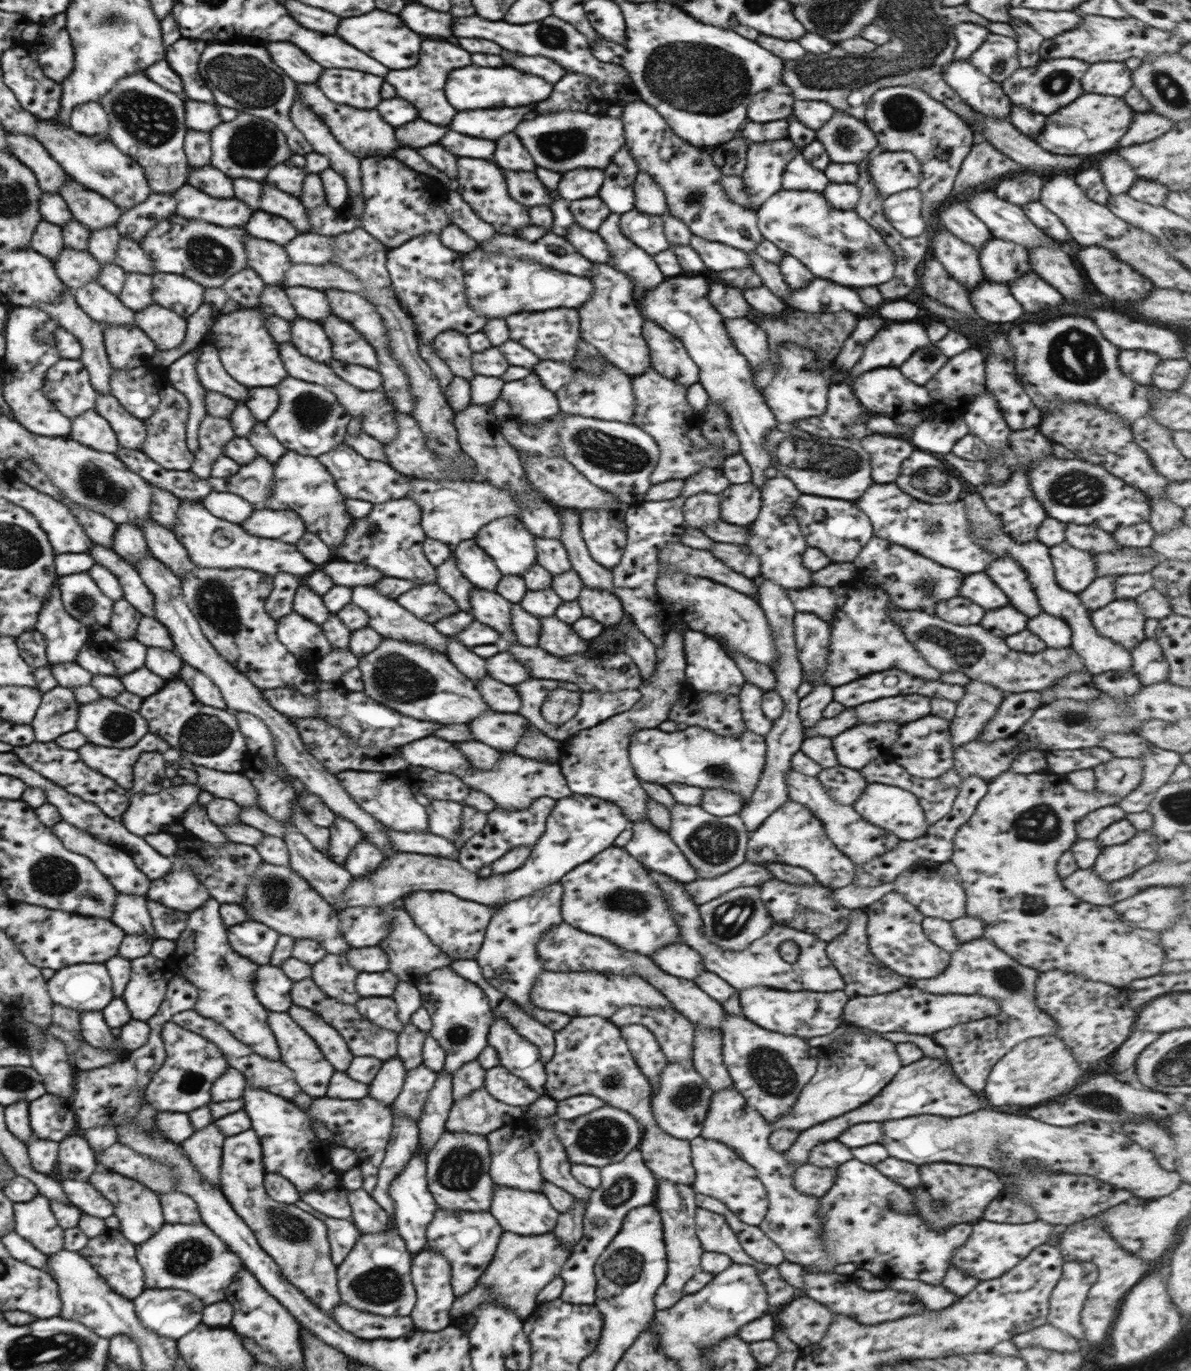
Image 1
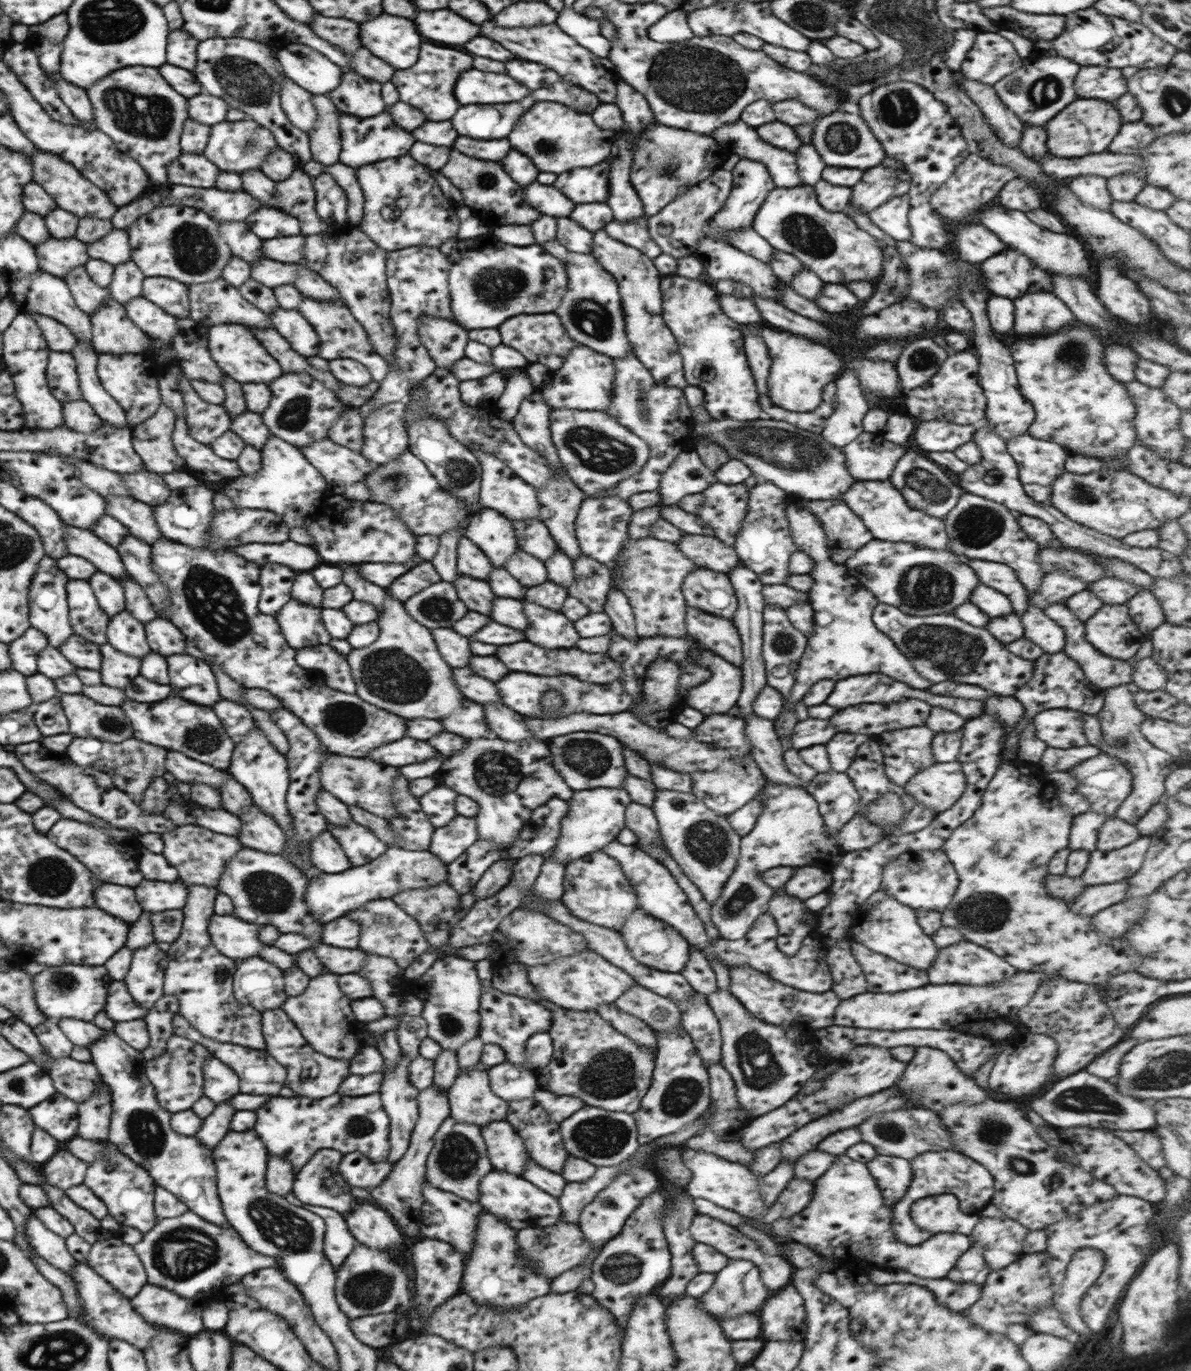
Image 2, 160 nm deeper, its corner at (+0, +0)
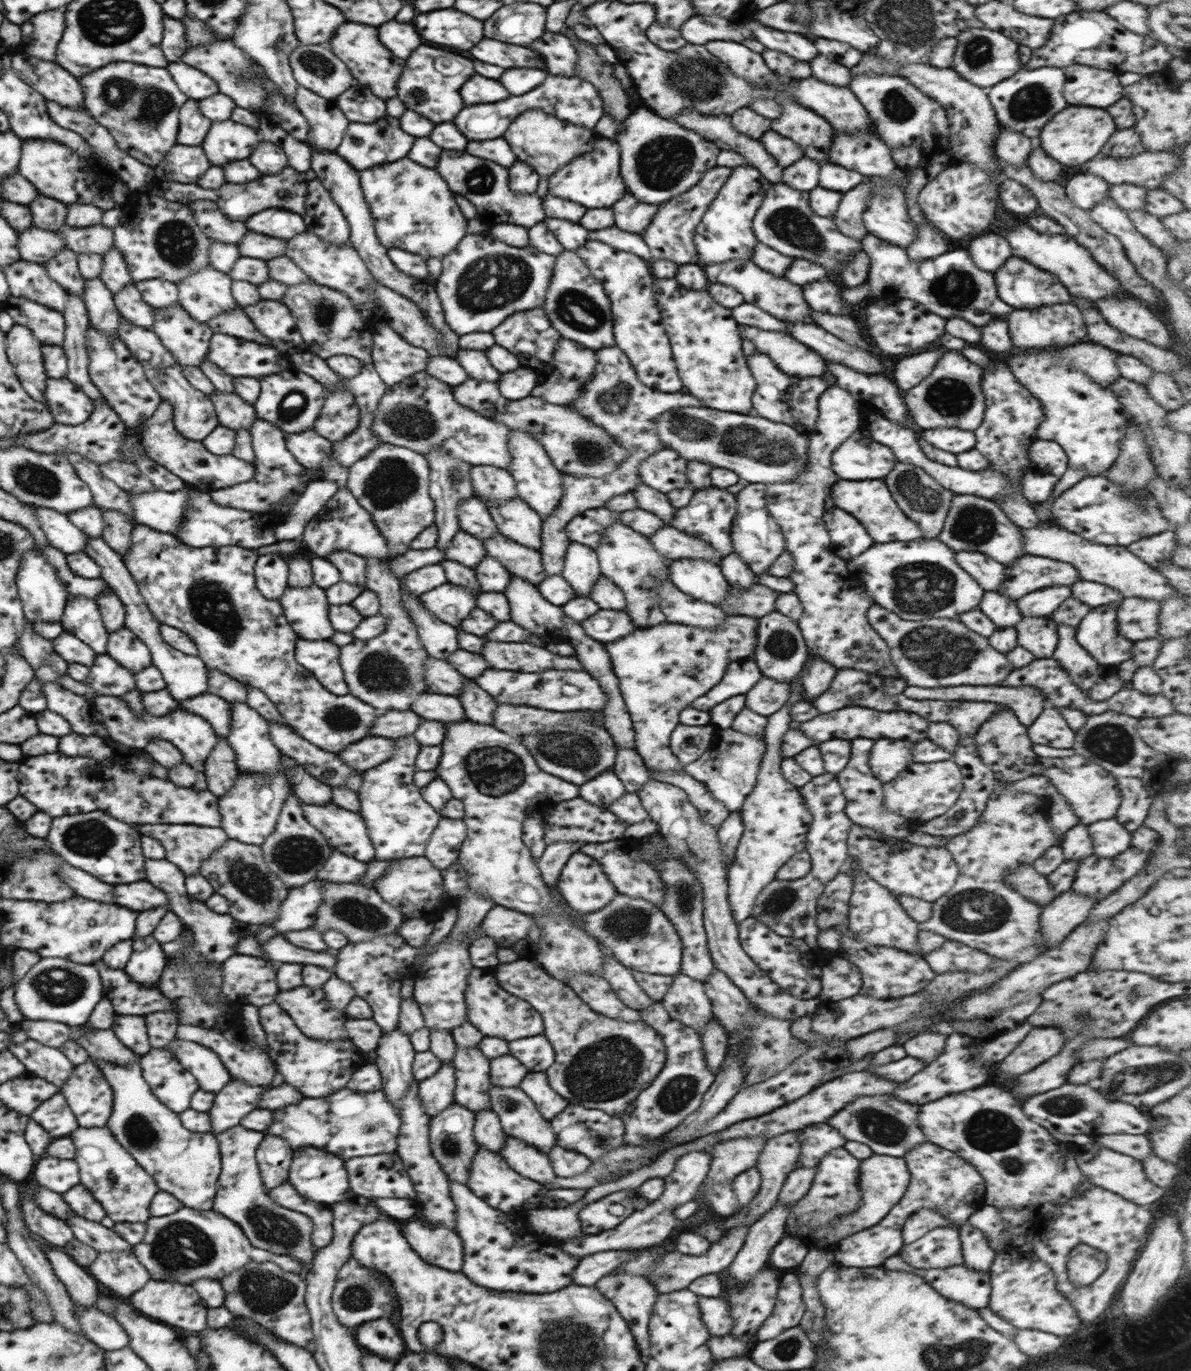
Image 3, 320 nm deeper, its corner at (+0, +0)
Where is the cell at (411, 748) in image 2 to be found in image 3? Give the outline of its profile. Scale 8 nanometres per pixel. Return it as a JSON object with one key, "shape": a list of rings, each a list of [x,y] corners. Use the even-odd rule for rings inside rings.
{"shape":[[[370,735],[350,743],[344,750],[336,752],[338,758],[356,771],[364,772],[384,764],[394,756],[395,739]]]}

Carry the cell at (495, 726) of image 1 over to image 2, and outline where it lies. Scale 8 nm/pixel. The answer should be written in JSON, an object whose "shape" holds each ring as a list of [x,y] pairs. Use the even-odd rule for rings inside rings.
{"shape":[[[464,700],[462,706],[448,716],[438,719],[446,731],[465,739],[497,737],[488,728],[483,707],[472,700]]]}

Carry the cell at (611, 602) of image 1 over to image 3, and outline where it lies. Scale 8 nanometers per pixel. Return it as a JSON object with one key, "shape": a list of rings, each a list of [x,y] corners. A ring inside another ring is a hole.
{"shape":[[[570,541],[561,575],[572,585],[577,596],[589,597],[591,588],[602,575],[596,551],[588,545]]]}

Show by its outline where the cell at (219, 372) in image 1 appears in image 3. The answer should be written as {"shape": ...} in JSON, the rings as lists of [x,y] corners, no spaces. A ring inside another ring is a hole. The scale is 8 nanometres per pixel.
{"shape":[[[178,302],[166,308],[153,307],[153,313],[151,330],[176,357],[178,364],[199,368],[207,356],[213,330],[207,324],[194,320]]]}

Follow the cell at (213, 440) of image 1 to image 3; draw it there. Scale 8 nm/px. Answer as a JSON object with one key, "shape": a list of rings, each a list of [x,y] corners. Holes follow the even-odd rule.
{"shape":[[[122,318],[117,333],[119,339],[141,362],[146,378],[150,381],[154,390],[159,392],[161,400],[167,400],[172,405],[175,428],[178,431],[190,440],[203,441],[220,426],[214,405],[210,402],[207,394],[194,388],[188,382],[188,379],[183,375],[182,365],[178,364],[176,357],[162,344],[154,331],[136,326],[129,320]]]}

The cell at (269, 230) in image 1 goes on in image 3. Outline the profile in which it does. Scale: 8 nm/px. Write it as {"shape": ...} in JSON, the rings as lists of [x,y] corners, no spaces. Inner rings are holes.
{"shape":[[[280,208],[262,210],[250,216],[245,225],[248,231],[286,241],[307,229],[303,216]]]}

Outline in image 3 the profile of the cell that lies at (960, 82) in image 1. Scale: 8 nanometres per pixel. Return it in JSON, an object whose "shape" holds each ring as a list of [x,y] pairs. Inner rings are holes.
{"shape":[[[999,124],[995,152],[1000,161],[1016,169],[1022,169],[1027,166],[1026,161],[1032,152],[1032,144],[1030,144],[1030,138],[1026,138],[1021,132],[1008,130]]]}

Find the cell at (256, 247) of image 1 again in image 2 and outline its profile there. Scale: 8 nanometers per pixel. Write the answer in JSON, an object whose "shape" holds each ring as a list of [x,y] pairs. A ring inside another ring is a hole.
{"shape":[[[217,222],[221,237],[228,243],[231,253],[252,264],[263,259],[263,240],[249,226],[234,222]]]}

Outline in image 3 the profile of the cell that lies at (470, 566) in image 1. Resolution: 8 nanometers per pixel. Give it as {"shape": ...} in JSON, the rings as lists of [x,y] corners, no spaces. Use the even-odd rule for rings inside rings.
{"shape":[[[458,529],[445,550],[446,559],[456,561],[474,570],[486,555],[483,542],[462,529]]]}

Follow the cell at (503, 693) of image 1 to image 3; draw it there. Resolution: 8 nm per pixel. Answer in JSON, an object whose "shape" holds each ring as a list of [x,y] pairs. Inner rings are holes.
{"shape":[[[432,657],[426,658],[424,673],[424,681],[426,681],[430,693],[458,696],[470,682],[474,683],[474,680],[458,673],[458,670],[447,661],[436,660]]]}

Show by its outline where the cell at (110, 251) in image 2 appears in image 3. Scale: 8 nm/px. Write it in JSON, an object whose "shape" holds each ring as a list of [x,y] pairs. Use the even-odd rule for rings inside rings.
{"shape":[[[64,224],[57,230],[57,235],[63,238],[66,248],[76,254],[96,253],[104,256],[114,244],[113,230],[96,225],[90,228],[72,228]]]}

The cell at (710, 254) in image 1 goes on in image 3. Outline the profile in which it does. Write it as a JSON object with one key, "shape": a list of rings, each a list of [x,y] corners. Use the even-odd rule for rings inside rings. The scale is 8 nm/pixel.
{"shape":[[[727,260],[716,264],[702,264],[706,278],[711,283],[724,284],[742,293],[744,302],[755,304],[758,308],[769,312],[778,320],[793,320],[794,322],[809,322],[815,320],[811,315],[811,308],[805,301],[802,287],[791,284],[784,277],[778,277],[762,270],[751,260]]]}

